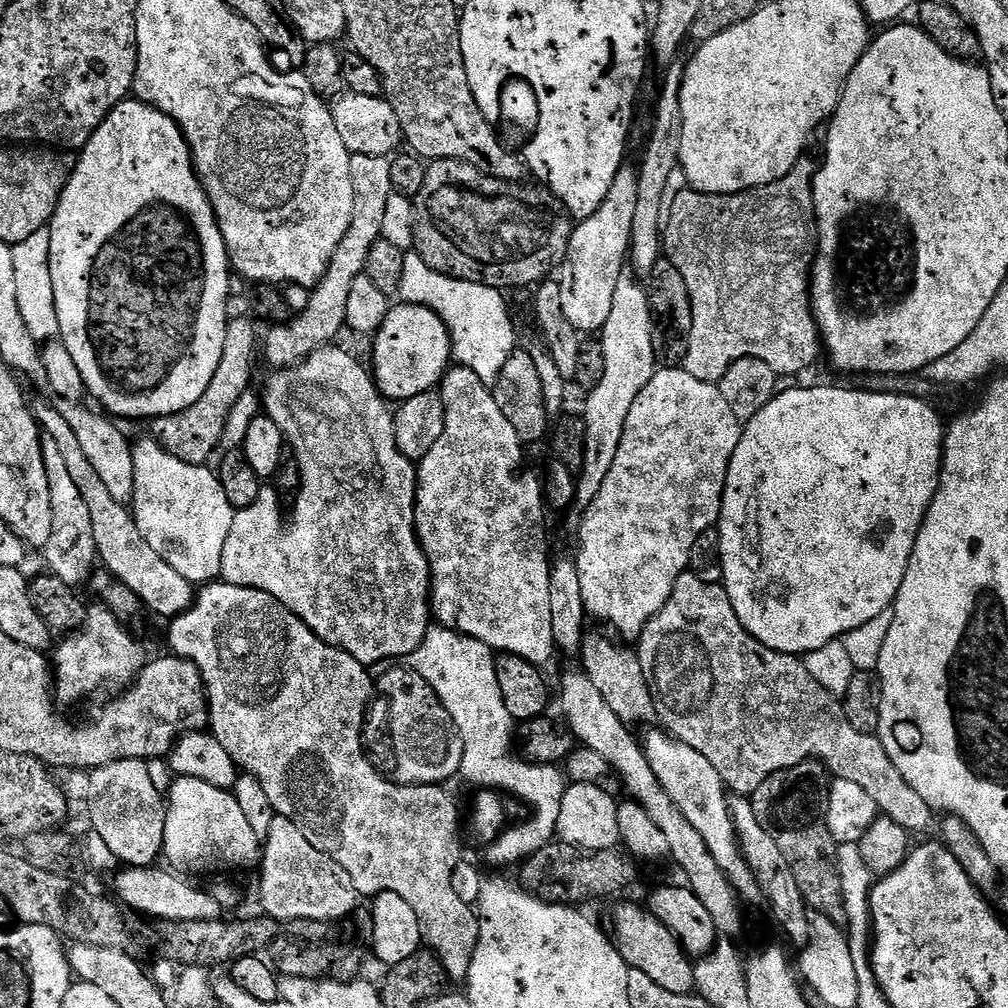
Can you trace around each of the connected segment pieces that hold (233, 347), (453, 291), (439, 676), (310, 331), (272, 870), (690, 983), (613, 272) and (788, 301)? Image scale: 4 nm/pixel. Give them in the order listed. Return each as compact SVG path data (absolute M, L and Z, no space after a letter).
M240 316L237 320L236 317L229 319L222 362L218 362L218 370L214 370L214 378L210 378L206 394L202 394L202 398L198 398L194 406L178 414L157 416L151 421L151 439L157 440L168 453L182 462L207 465L208 459L217 455L222 430L226 430L226 422L230 418L230 410L234 410L240 395L253 387L252 367L256 364L256 356L258 360L258 336L256 340L256 324L248 316L247 318Z
M415 254L404 257L399 299L434 310L448 328L453 361L461 368L474 370L474 374L489 386L495 385L498 374L502 374L502 366L506 366L506 358L518 348L516 324L504 296L501 289L438 274L438 270L430 270L430 266Z
M432 626L426 638L422 638L422 646L407 656L406 664L430 682L442 706L454 718L458 734L462 734L464 753L459 775L477 784L477 789L509 792L532 807L528 824L505 827L484 852L484 860L492 870L508 870L504 868L523 864L553 843L562 798L569 786L565 773L554 764L533 764L514 751L514 721L510 710L506 710L506 702L502 702L502 690L498 690L496 656L491 648L460 632Z
M353 155L350 170L354 178L354 218L346 238L338 242L334 258L326 274L315 288L311 289L312 297L306 310L295 313L287 323L269 327L268 337L262 340L262 356L273 364L273 369L291 368L305 360L311 352L327 348L332 340L346 328L346 301L350 295L350 286L354 278L364 275L366 258L370 255L370 246L382 238L382 221L386 215L386 201L393 196L390 182L388 160L374 156Z
M285 816L270 822L270 830L262 840L260 872L260 904L263 915L281 922L293 920L327 920L335 922L357 911L358 893L350 874L322 850L314 850L306 834Z
M636 904L618 905L612 912L612 928L618 954L622 954L629 968L642 970L642 974L646 974L653 982L658 982L662 990L670 990L670 994L689 994L695 989L693 961L675 934L652 916L647 907L639 908Z
M625 166L618 170L614 182L610 186L610 194L606 194L606 202L590 214L590 218L579 221L573 227L568 252L564 255L562 271L559 273L562 294L562 306L566 310L566 318L570 318L570 326L574 326L581 334L596 334L606 326L606 318L610 318L610 309L614 302L614 290L618 286L618 278L625 275L629 263L628 247L630 246L630 226L634 226L634 214L638 203L638 176L635 167Z
M798 166L786 174L786 178L778 178L778 182L770 182L761 188L752 188L749 192L739 192L738 194L706 194L705 192L695 192L687 187L684 192L678 194L674 199L674 204L670 207L669 225L662 230L662 252L674 266L678 266L682 278L686 281L686 290L690 290L690 302L692 303L692 313L694 314L694 326L690 330L690 342L684 355L682 365L686 374L698 378L698 382L710 382L719 385L720 379L730 370L734 362L742 358L758 358L774 370L777 377L796 376L799 372L804 372L819 356L822 356L822 341L820 332L816 328L816 319L812 313L812 294L810 291L810 281L812 278L812 262L816 258L816 211L814 210L814 194L812 193L812 183L816 177L816 168L804 168Z

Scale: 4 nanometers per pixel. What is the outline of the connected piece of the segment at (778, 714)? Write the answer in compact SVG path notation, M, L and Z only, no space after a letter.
M691 570L683 572L678 578L678 582L674 582L674 594L670 594L670 602L666 602L666 606L662 606L662 610L658 614L654 614L654 618L650 618L646 630L642 630L638 641L638 655L642 662L642 674L646 674L648 689L652 699L656 702L655 719L660 720L659 727L674 739L681 740L686 746L698 750L698 754L702 754L702 758L706 758L706 762L710 762L710 766L714 766L714 770L718 770L729 793L751 797L752 792L758 790L758 786L762 786L762 782L766 782L766 778L770 778L770 774L778 774L790 766L798 766L807 760L821 760L835 779L854 782L857 786L862 786L862 790L866 790L866 794L870 794L870 798L874 798L877 809L894 822L898 822L898 826L902 826L908 833L924 832L931 826L932 816L934 817L933 808L919 794L914 794L914 786L910 786L910 782L906 782L906 778L902 778L902 774L898 772L898 766L894 766L894 762L890 760L890 754L886 754L879 735L871 736L854 730L854 726L850 726L850 722L846 722L843 703L826 690L822 690L822 686L818 686L818 682L814 682L814 678L810 678L810 670L806 670L801 657L770 650L770 646L762 646L762 642L758 642L758 638L751 636L746 630L746 626L742 626L742 622L738 622L738 614L734 614L734 606L730 606L730 598L726 594L723 583L702 582L702 578L695 576Z

